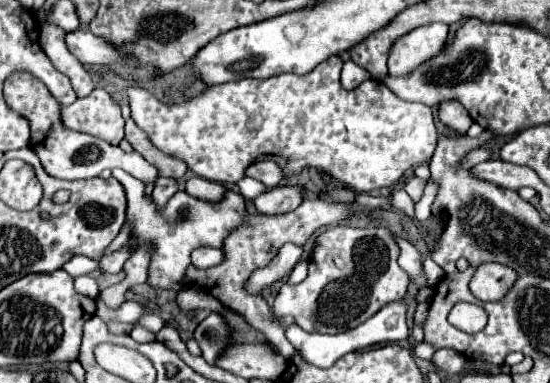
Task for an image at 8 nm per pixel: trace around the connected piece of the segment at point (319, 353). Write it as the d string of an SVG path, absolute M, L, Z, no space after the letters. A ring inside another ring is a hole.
M395 301L395 303L387 303L387 307L383 307L381 311L377 311L371 319L367 319L367 323L361 323L359 327L339 333L339 335L321 335L321 333L307 333L303 331L299 325L289 325L287 327L287 339L289 343L295 347L297 353L301 353L303 361L307 361L309 365L315 367L331 367L331 363L335 363L339 357L343 357L345 353L351 351L359 351L377 343L393 343L393 341L407 341L409 339L409 327L405 321L407 315L407 303L405 301Z

